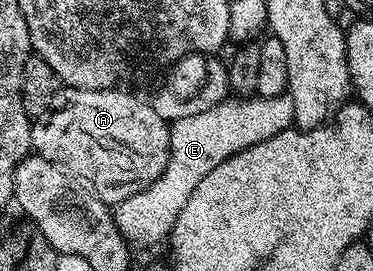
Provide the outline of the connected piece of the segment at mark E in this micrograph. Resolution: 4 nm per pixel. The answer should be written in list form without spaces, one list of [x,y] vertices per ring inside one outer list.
[[[229,99],[202,112],[200,121],[191,116],[171,124],[171,151],[162,175],[150,187],[130,196],[113,210],[115,225],[129,244],[150,247],[162,240],[165,242],[198,183],[219,163],[226,161],[225,157],[220,157],[220,149],[232,149],[234,154],[246,149],[245,145],[232,145],[232,141],[228,141],[228,109],[236,109],[236,99]]]

